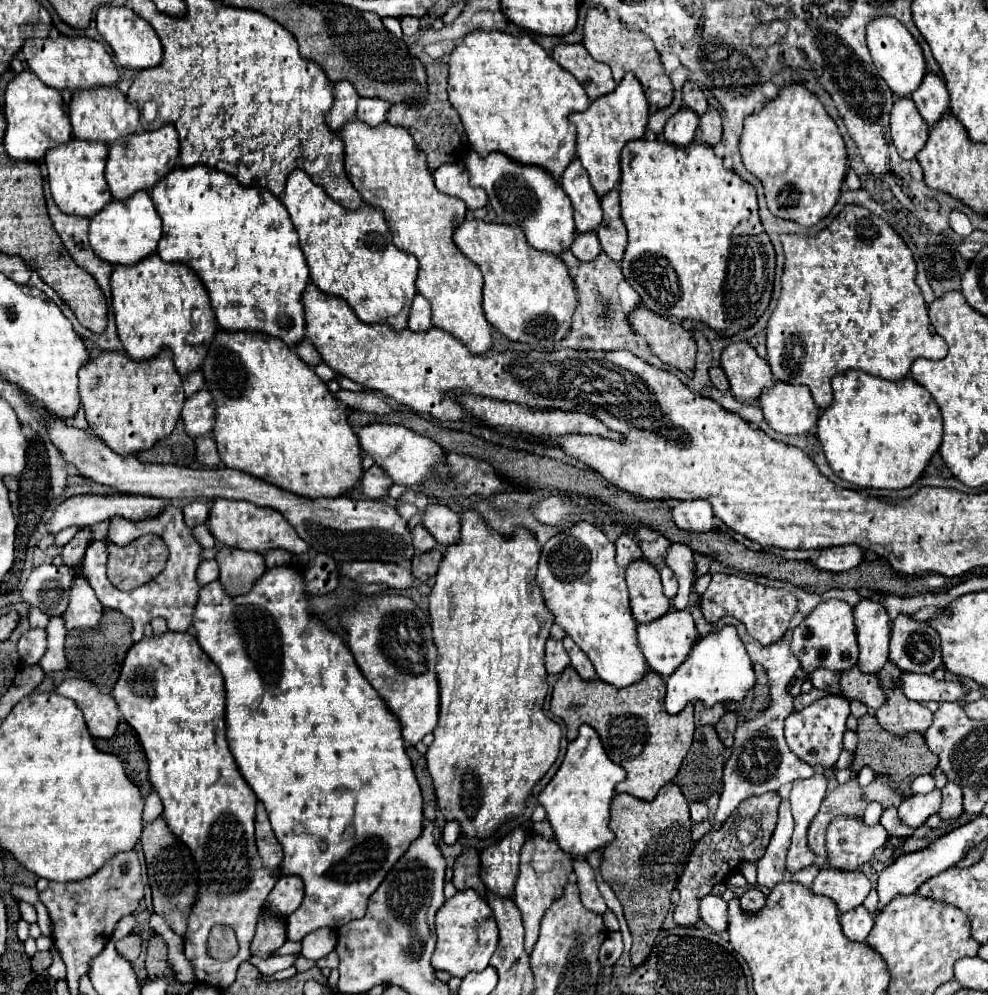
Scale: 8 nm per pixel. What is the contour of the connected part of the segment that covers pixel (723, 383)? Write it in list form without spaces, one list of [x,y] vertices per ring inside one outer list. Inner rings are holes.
[[[711,367],[709,375],[711,375],[713,387],[717,387],[719,391],[729,391],[729,381],[727,381],[727,377],[725,377],[725,373],[723,373],[721,367]]]

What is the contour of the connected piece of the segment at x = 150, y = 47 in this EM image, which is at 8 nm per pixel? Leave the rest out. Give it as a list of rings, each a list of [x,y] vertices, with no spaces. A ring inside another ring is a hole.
[[[109,5],[99,7],[95,23],[97,23],[99,35],[111,45],[115,61],[117,61],[119,67],[143,71],[143,69],[157,67],[161,63],[161,59],[163,59],[163,47],[161,47],[161,41],[159,41],[157,33],[133,9],[127,9],[127,7],[109,7]]]

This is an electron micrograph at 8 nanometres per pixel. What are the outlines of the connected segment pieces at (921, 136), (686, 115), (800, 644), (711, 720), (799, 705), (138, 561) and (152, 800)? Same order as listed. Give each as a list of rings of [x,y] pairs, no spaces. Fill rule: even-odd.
[[[909,97],[893,105],[891,139],[903,159],[915,159],[929,139],[929,127]]]
[[[681,109],[667,121],[663,137],[671,145],[687,147],[695,141],[697,125],[699,125],[699,115],[695,115],[691,109]]]
[[[825,601],[817,605],[793,631],[791,631],[791,645],[793,655],[801,661],[801,669],[805,673],[811,673],[815,669],[833,669],[833,671],[845,671],[855,667],[859,657],[859,645],[855,635],[855,623],[853,623],[853,607],[845,601]]]
[[[695,703],[693,707],[695,707],[695,727],[703,727],[703,725],[711,725],[711,727],[715,727],[717,721],[719,721],[719,719],[723,717],[723,713],[725,713],[723,705],[715,705],[715,707],[707,709],[705,705]]]
[[[811,689],[809,693],[799,693],[799,695],[795,697],[795,709],[801,711],[801,709],[805,709],[807,705],[811,705],[817,697],[825,697],[825,695],[829,695],[829,691],[821,691],[821,689]]]
[[[109,545],[109,567],[107,575],[121,591],[131,591],[135,587],[141,587],[161,569],[165,569],[167,551],[135,551],[137,547],[117,547]]]
[[[151,791],[147,797],[145,797],[145,809],[143,809],[143,823],[151,823],[155,821],[159,815],[163,813],[163,805],[161,805],[161,799],[155,791]]]

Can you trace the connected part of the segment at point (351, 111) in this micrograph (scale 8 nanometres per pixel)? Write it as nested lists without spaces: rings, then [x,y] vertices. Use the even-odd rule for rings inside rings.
[[[335,81],[333,83],[333,97],[335,97],[335,101],[325,115],[327,117],[325,123],[331,131],[337,131],[343,127],[345,121],[355,117],[359,95],[349,81]]]

